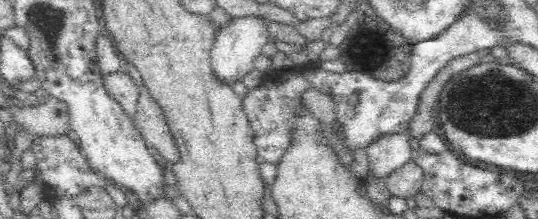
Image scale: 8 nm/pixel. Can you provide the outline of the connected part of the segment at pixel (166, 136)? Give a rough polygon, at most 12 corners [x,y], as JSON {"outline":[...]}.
{"outline":[[130,60],[115,73],[136,88],[133,121],[151,150],[176,163],[180,153],[156,101]]}

